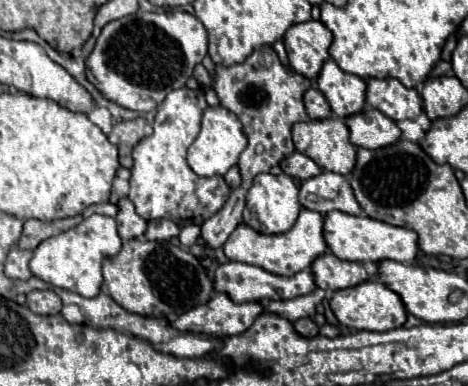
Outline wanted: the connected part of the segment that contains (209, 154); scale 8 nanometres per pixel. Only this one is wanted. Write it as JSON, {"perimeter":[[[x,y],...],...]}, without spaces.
{"perimeter":[[[208,106],[202,114],[202,128],[194,144],[188,148],[188,164],[200,176],[224,176],[230,166],[238,162],[238,156],[246,148],[248,140],[242,132],[242,124],[234,112],[226,110],[224,106]]]}

